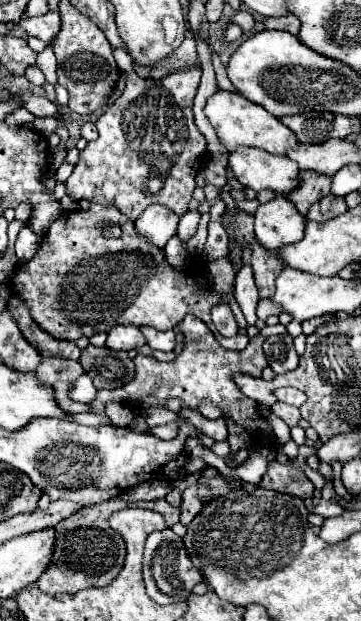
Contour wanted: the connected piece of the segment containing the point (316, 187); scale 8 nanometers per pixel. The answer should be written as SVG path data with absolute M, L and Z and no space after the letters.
M309 171L299 177L299 187L293 193L287 193L287 199L297 207L301 215L305 215L313 203L329 195L329 185L331 185L331 177Z

